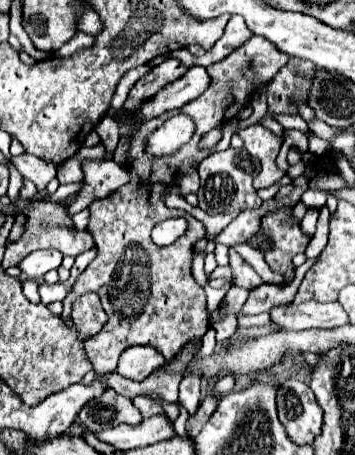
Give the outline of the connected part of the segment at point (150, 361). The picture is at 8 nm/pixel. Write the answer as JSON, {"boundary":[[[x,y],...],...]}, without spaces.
{"boundary":[[[135,346],[121,354],[117,372],[129,380],[145,380],[155,368],[161,366],[161,362],[165,362],[165,358],[153,346]]]}

